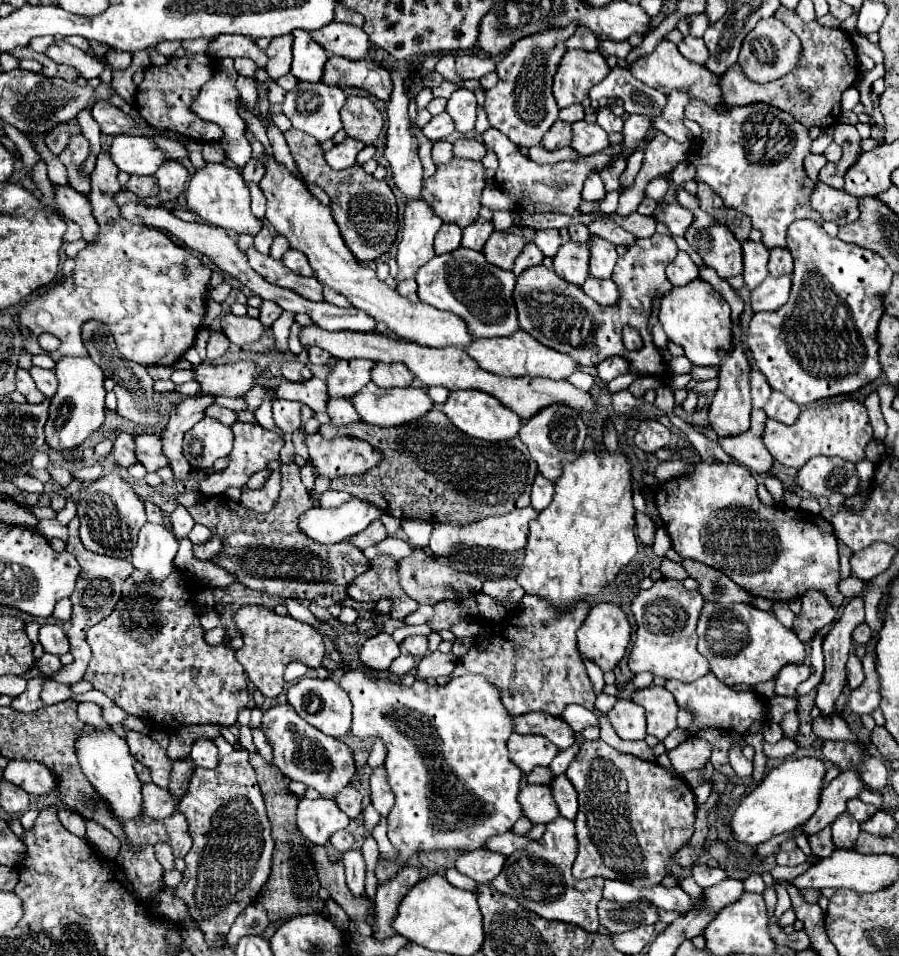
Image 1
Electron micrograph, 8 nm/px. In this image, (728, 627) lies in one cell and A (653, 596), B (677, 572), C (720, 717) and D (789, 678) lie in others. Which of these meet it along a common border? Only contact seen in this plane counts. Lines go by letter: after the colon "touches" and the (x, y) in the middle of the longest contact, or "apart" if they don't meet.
A: touches (697, 639)
B: apart
C: touches (718, 679)
D: touches (788, 664)

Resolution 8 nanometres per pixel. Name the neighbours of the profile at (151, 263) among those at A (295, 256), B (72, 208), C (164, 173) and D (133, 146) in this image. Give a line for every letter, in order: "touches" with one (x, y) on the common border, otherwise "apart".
A: apart
B: touches (95, 219)
C: apart
D: touches (113, 160)

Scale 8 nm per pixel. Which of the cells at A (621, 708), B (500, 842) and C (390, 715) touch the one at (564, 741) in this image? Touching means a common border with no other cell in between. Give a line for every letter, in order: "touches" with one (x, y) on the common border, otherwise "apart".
A: apart
B: apart
C: touches (512, 724)

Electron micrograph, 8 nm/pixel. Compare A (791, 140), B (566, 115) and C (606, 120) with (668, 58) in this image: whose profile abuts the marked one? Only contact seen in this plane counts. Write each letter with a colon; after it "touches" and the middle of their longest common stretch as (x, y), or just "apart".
A: touches (709, 105)
B: apart
C: apart

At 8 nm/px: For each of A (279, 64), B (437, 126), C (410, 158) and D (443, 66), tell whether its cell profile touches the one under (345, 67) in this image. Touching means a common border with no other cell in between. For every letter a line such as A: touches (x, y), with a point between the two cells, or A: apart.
A: apart
B: apart
C: touches (390, 80)
D: apart

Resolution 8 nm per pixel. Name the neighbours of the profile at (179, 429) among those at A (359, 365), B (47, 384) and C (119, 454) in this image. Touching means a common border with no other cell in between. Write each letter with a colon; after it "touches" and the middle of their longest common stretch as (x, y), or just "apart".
A: apart
B: apart
C: apart

